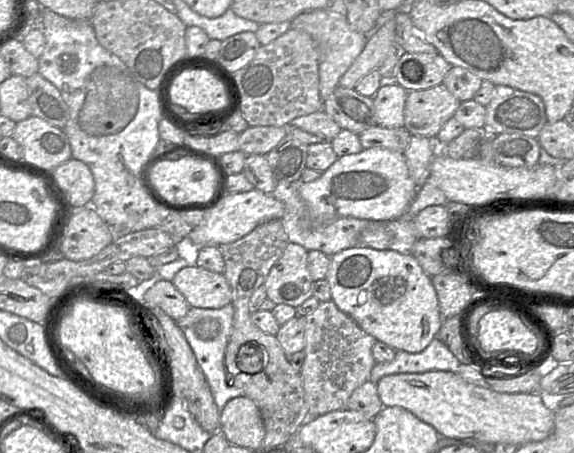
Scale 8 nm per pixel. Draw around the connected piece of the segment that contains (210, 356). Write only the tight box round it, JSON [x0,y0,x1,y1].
[177,303,244,413]

